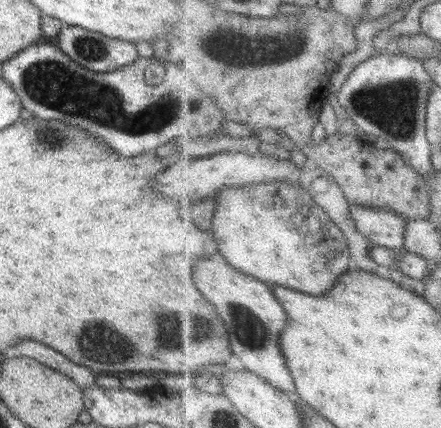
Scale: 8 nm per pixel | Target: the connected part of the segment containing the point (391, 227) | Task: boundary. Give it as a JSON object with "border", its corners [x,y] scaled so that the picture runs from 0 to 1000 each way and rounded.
{"border":[[[796,477],[796,498],[810,535],[857,575],[893,584],[918,579],[927,512],[880,488],[825,479]]]}

